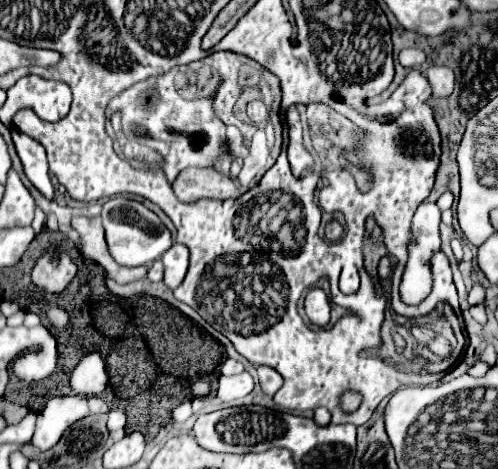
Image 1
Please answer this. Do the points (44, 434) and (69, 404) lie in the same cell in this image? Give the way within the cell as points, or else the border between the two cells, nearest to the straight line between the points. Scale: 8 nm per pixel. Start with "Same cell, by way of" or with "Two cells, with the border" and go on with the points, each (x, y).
Same cell, by way of (55, 419)

